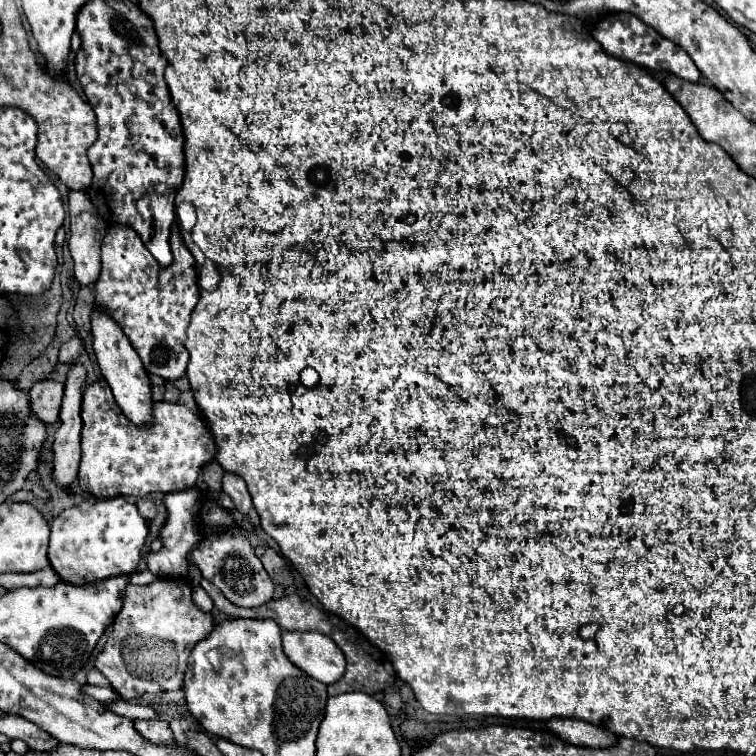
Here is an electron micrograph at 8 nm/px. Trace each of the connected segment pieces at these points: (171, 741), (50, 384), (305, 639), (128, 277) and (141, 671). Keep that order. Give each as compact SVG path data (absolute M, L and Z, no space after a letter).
M135 719L133 725L141 733L141 737L145 737L153 744L169 744L170 746L176 744L175 735L173 735L169 723L163 719L151 719L151 721Z
M41 379L37 381L31 391L29 391L33 411L41 421L47 425L53 425L59 421L59 409L61 409L61 399L63 399L63 383L55 379Z
M283 633L285 655L313 679L329 685L341 679L345 655L335 641L323 633Z
M111 225L101 245L101 275L95 285L95 303L109 309L111 317L121 325L131 345L139 353L147 373L175 381L185 375L189 353L185 349L187 325L191 311L199 301L197 263L187 249L179 225L171 227L173 263L161 267L157 259L145 249L143 241L129 225Z
M157 579L151 585L129 585L125 603L115 617L113 631L95 659L95 667L109 679L121 699L135 699L145 693L175 691L183 685L185 657L213 629L209 613L199 611L191 601L191 585L183 579Z

